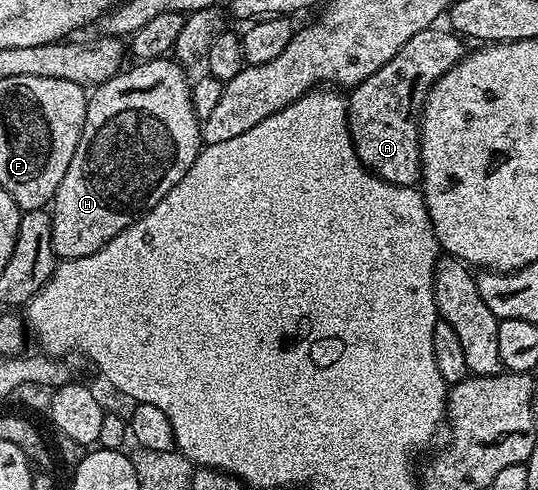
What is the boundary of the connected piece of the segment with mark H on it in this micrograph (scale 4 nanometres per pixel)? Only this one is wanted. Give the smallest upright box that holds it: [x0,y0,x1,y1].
[50,57,204,260]

